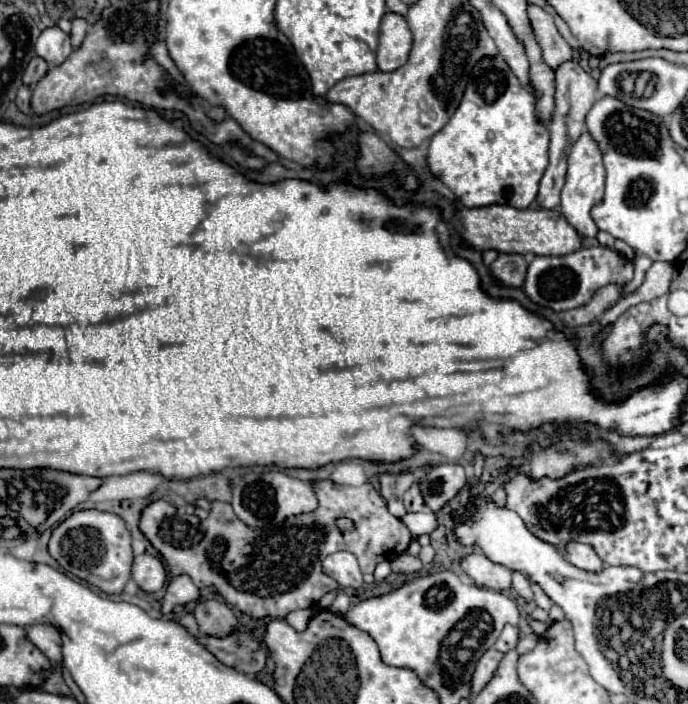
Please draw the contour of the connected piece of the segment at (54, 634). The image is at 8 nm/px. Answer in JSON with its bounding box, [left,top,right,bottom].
[27,625,61,661]

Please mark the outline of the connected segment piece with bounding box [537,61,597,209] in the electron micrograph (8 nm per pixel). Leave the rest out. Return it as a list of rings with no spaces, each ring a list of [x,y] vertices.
[[[567,61],[555,69],[555,111],[553,119],[549,123],[549,133],[551,133],[551,145],[549,145],[549,167],[541,179],[539,185],[539,203],[545,209],[555,209],[559,205],[559,195],[565,185],[565,175],[567,175],[567,157],[571,153],[571,147],[575,141],[581,137],[585,131],[585,117],[595,103],[595,91],[597,91],[597,81],[583,71],[583,67],[577,61]]]

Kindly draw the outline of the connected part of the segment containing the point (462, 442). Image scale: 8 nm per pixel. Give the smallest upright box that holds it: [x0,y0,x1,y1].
[411,425,467,463]

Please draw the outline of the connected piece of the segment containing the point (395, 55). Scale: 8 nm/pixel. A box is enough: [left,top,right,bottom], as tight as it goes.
[377,13,413,73]

